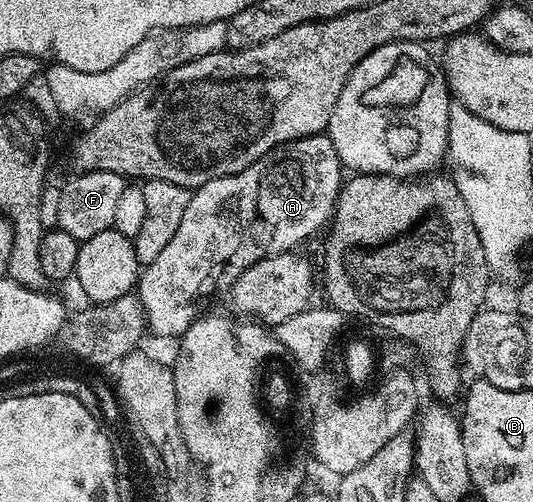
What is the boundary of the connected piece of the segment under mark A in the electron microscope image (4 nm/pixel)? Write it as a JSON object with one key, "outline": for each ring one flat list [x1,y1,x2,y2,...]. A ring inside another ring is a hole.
{"outline":[[325,133,311,134,309,138,297,138,291,142,286,142,283,146,277,146,275,150,268,151,263,158,256,160,252,164,248,164,248,168,244,168,244,172,239,174,229,174,228,176,220,176,216,180,208,180,208,184,197,187,191,193,188,200,188,208,184,211,184,216,180,220,180,228,176,228,176,236,172,236,169,244,160,252,160,256,156,256,156,260,152,260,152,264,148,264,141,271,136,287,136,297,139,304,144,308,146,313,146,325,149,333,159,334,162,338,181,339,186,329,190,327,196,317,194,311,194,301,202,294,202,285,211,278,212,281,218,282,230,270,229,277,231,279,238,278,240,272,244,272,248,268,252,268,252,264,256,264,262,258,269,258,271,254,285,254,298,248,305,238,310,238,318,229,325,227,331,221,334,212,334,203,338,201,338,192,344,185,344,167,336,148,330,143,329,137]]}

